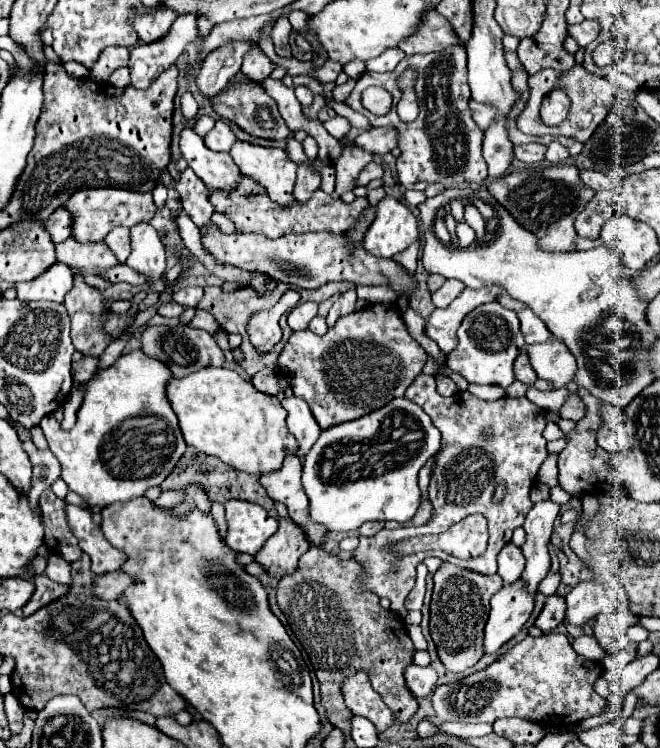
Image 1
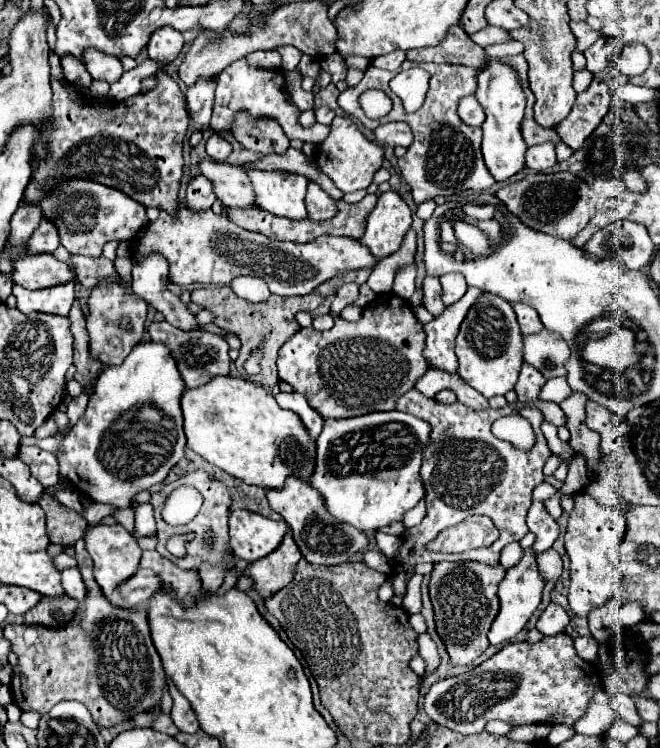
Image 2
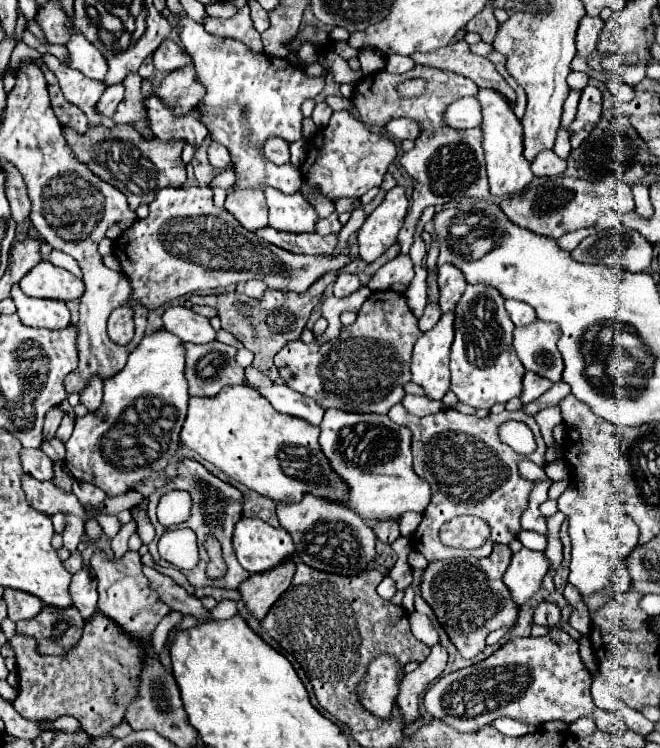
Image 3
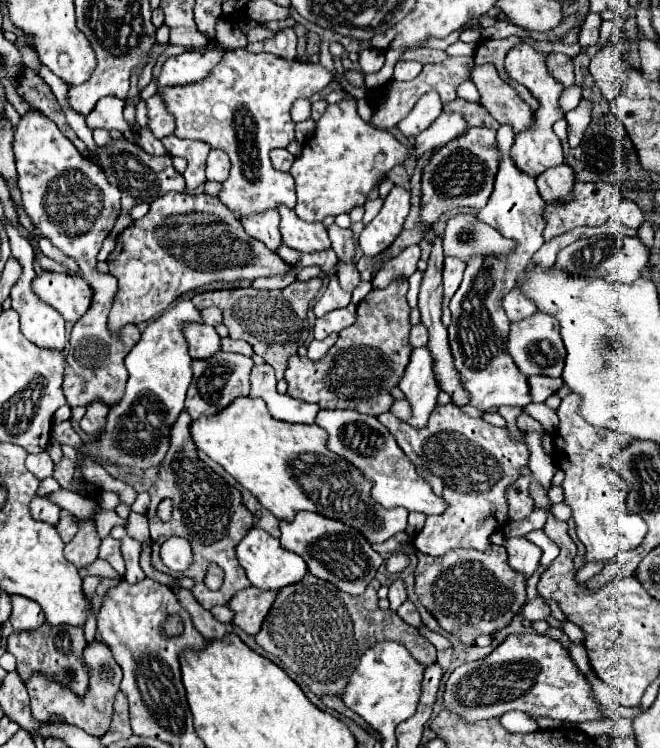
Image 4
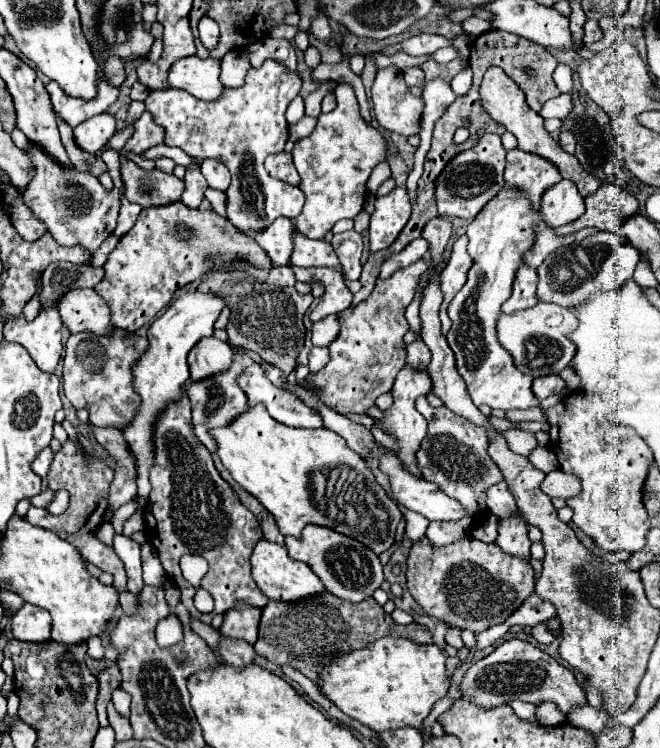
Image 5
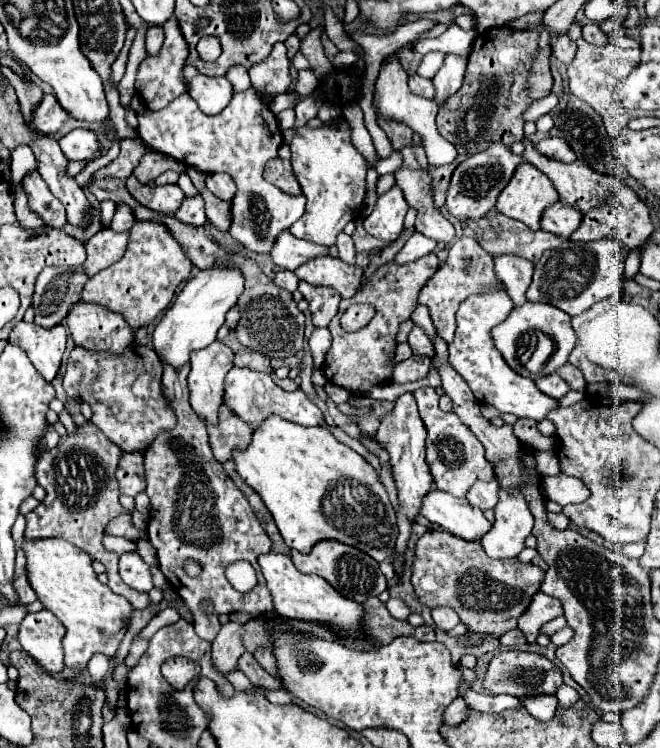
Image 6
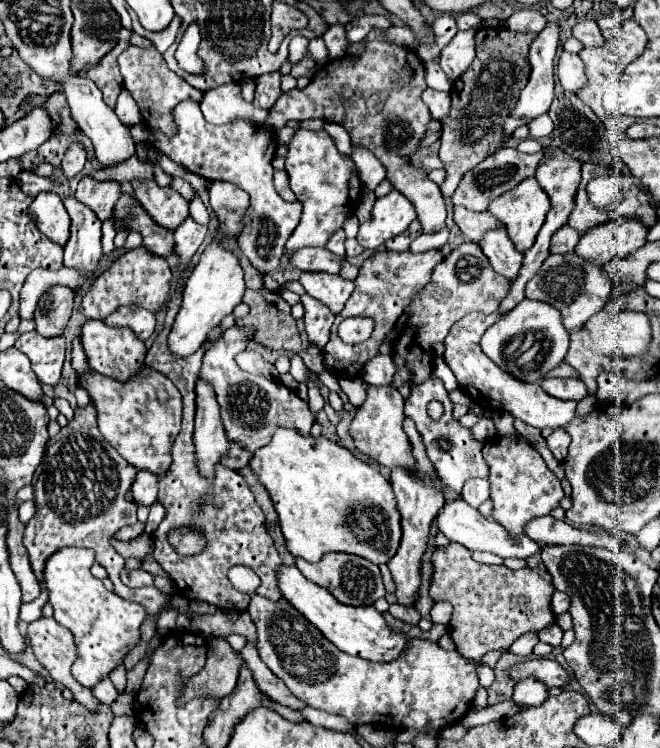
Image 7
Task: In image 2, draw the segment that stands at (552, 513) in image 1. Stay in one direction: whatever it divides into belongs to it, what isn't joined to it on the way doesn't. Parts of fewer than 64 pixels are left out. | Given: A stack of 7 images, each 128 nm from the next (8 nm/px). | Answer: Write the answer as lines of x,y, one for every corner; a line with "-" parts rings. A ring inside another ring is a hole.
538,500
532,502
532,506
528,510
528,516
526,516
526,524
528,524
528,530
532,534
536,534
536,542
532,546
532,550
536,554
548,550
560,534
556,520
546,512
544,504
538,502

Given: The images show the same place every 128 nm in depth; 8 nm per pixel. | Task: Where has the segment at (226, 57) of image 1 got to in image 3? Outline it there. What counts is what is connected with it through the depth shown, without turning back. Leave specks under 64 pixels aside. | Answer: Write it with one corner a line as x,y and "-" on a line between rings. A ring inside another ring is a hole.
156,96
146,98
144,106
146,106
150,128
158,140
164,140
164,142
180,140
198,150
200,144
204,142
204,138
208,136
206,126
196,118
196,114
198,114
196,110
190,110
186,116
176,120
174,110
166,108

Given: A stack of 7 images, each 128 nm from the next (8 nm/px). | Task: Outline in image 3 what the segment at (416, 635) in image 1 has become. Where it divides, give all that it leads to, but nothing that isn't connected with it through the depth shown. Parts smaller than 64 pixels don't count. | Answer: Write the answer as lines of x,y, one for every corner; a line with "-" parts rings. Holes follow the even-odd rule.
432,646
430,656
412,674
404,676
400,696
398,696
398,710
400,710
400,716
404,720
404,726
408,726
420,718
420,710
418,710
420,696
424,696
426,688
438,676
442,676
442,672
446,668
446,660
448,660
446,648

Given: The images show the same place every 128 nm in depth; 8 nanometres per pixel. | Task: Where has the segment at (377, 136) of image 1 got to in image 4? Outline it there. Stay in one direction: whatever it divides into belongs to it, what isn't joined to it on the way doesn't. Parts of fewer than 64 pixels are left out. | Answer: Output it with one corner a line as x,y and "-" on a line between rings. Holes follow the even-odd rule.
426,92
416,106
412,108
412,112
398,122
398,128
404,136
418,136
420,132
424,132
426,128
430,128
430,124
440,116
442,112
442,100
438,96
438,92

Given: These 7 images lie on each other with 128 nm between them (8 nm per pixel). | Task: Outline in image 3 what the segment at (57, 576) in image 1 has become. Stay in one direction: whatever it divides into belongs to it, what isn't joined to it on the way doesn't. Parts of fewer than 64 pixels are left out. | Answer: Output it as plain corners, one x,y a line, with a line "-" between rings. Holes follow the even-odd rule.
80,570
72,576
72,584
70,584
70,594
74,600
74,606
80,610
84,620
90,620
96,614
96,602
98,602
98,592
96,592
96,578
86,572

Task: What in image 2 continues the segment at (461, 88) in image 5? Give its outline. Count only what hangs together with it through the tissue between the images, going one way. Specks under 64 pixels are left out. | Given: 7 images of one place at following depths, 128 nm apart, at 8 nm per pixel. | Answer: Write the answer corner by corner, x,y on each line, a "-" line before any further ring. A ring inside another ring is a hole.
490,60
488,66
478,74
476,98
486,112
486,120
482,124
482,132
484,132
482,154
484,154
486,168
494,176
496,182
506,182
510,176
514,176
526,168
524,152
528,150
528,146
526,146
526,142
522,138
522,130
520,130
520,122
524,118
526,96
520,88
516,72
510,66

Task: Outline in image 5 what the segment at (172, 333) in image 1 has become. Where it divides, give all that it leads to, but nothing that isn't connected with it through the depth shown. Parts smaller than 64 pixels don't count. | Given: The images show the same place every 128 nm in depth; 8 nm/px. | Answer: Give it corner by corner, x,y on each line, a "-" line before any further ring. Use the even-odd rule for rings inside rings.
234,354
234,362
230,366
228,372
220,374
220,376
212,376
212,378
206,378
206,380
200,380
200,382
188,382
188,396
190,396
190,402
192,402
192,424
194,424
194,432
196,436
200,438
200,442
214,454
216,452
216,440
212,440
210,436
210,430
212,428
220,428
224,424
230,424
236,416
240,416
240,412
246,412
248,406
246,406
246,398
244,394
240,392
238,384
236,384
236,378
238,374
252,366
254,360
246,354

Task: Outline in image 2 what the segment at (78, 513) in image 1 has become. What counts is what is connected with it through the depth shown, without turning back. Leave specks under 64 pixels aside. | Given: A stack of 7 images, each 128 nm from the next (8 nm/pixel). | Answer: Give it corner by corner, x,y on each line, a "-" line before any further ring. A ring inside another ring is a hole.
120,524
118,526
90,526
84,540
86,540
86,550
90,552
94,560
94,578
98,586
102,588
102,594
108,598
110,604
116,604
118,608
136,610
134,606
128,606
128,602
120,596
120,590
118,590
120,584
124,584
124,580
128,580
132,572
136,572
140,566
142,550
132,538
132,534

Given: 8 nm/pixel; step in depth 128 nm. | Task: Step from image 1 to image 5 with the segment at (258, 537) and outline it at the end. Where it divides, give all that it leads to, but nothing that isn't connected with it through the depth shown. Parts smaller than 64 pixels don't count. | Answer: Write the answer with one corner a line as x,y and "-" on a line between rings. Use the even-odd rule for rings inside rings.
260,540
254,546
252,552
252,576
258,584
258,588
270,598
270,600
280,600
280,602
296,602
296,600
306,600
318,594
326,592
326,586
322,584
322,580
310,570
306,568
302,562
296,562
288,556
286,548
280,544
272,544
268,540

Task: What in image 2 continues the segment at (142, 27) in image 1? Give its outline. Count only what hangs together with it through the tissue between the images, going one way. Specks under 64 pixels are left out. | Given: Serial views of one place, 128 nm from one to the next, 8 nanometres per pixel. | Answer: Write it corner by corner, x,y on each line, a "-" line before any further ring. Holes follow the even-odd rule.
166,26
152,34
150,44
148,44
148,56
152,60
158,60
158,64
166,66
178,58
182,46
184,46
182,34
174,28

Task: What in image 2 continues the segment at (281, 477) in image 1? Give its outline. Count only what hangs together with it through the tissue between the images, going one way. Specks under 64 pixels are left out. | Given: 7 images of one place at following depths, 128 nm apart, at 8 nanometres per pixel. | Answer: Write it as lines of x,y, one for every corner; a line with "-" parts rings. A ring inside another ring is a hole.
290,476
288,482
284,484
282,490
268,490
268,500
270,508
278,512
290,526
294,542
298,550
302,552
304,560
312,564
346,564
350,562
356,554
366,550
368,546
368,536
360,532
358,528
352,528
348,524
340,524
328,508
324,508
324,498
304,480

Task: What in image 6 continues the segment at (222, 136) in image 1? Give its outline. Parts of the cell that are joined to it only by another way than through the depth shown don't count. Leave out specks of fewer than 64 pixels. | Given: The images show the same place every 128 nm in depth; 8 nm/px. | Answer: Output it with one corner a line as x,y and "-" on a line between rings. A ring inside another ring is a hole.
208,174
206,188
214,196
218,196
220,200
226,200
226,202
232,202
232,198
236,194
236,184
232,182
232,178
228,174

